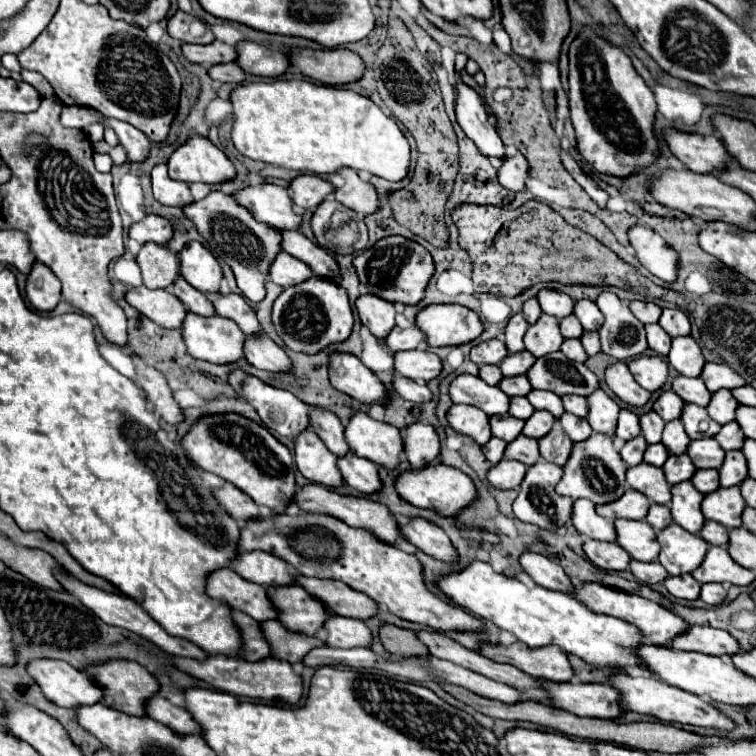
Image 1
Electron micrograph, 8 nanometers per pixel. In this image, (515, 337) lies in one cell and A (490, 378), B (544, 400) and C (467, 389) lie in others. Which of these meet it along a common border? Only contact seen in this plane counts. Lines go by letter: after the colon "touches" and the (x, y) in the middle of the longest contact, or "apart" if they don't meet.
A: apart
B: apart
C: apart

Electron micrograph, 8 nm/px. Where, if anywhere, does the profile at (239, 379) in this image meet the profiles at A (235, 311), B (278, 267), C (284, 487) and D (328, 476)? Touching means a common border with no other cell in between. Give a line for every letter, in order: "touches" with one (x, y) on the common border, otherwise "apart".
A: apart
B: apart
C: touches (267, 428)
D: touches (301, 431)

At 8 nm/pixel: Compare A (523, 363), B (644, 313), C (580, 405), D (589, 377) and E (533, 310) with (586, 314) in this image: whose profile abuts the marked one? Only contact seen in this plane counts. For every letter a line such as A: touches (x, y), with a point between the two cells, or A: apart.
A: apart
B: apart
C: apart
D: apart
E: apart

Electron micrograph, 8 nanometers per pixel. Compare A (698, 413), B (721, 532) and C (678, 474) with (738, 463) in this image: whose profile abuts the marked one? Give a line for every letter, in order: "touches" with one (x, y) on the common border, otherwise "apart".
A: apart
B: apart
C: apart

